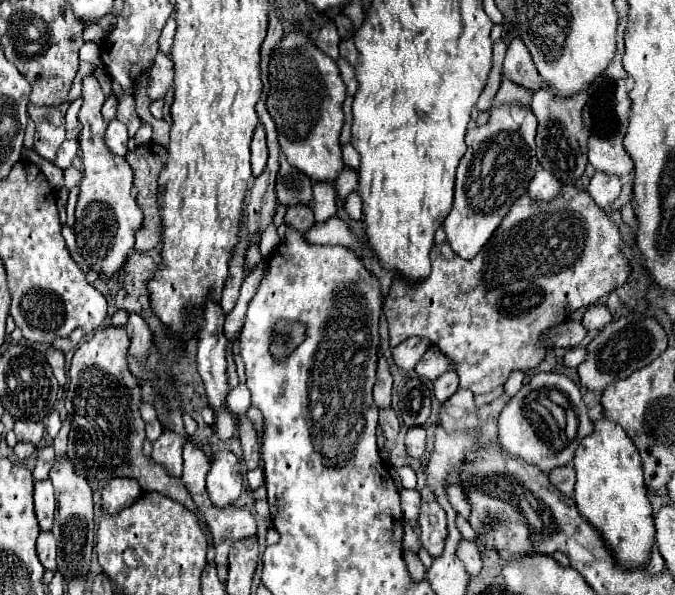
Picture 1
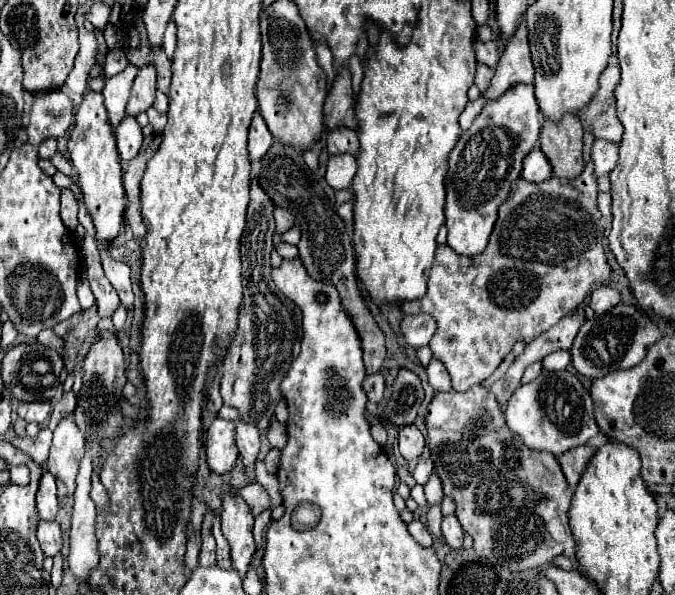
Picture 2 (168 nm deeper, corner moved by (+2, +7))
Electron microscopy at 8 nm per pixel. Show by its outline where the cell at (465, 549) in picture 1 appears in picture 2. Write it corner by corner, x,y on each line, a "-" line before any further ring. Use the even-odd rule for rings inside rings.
448,514
444,516
442,520
442,536
446,540
446,544
454,550
460,550
462,548
462,538
464,538
464,530
460,528
460,522
456,520
454,514

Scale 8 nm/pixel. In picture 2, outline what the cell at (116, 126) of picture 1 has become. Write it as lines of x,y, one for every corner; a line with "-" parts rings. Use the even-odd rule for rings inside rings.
126,116
114,132
116,132
116,144
118,144
118,152
120,152
122,162
132,160
140,152
140,146
142,146
142,140
144,140
142,128
138,126
136,120

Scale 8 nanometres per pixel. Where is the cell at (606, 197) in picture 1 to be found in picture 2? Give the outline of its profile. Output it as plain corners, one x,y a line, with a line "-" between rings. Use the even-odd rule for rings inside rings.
596,138
592,146
592,160
596,164
596,176
608,174
618,164
618,146
614,142

